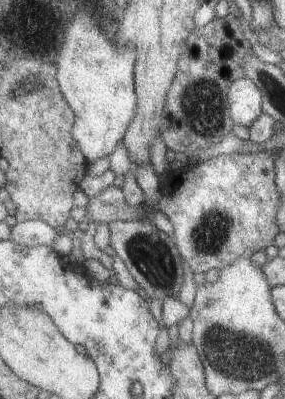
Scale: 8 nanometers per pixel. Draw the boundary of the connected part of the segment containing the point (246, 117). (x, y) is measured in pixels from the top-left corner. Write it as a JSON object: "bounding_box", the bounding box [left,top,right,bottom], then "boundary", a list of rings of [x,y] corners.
{"bounding_box":[230,77,263,128],"boundary":[[[244,77],[230,89],[230,110],[234,122],[250,128],[263,114],[262,95],[259,86],[251,78]]]}

